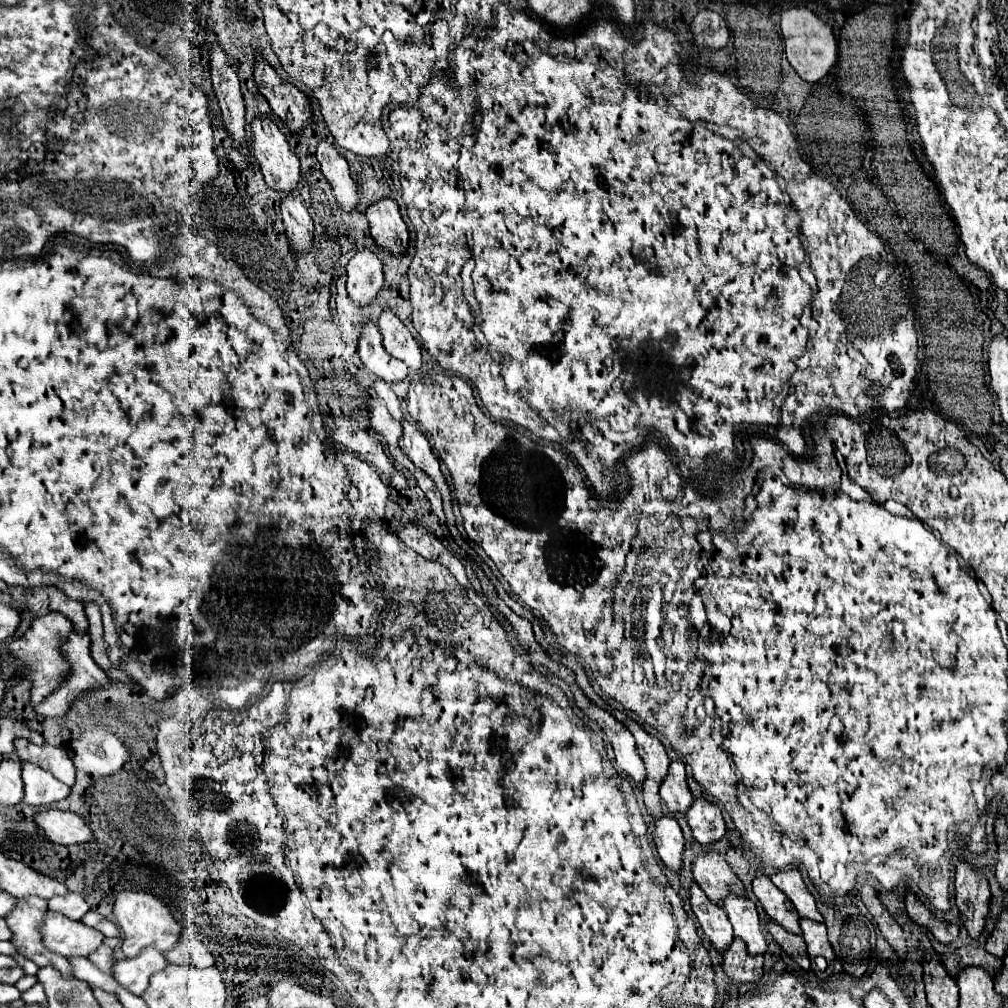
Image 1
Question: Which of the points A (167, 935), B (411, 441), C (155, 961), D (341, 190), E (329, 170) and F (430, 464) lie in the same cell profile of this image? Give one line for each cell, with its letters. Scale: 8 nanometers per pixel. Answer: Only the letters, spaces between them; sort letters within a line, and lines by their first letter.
A
B F
C
D E

